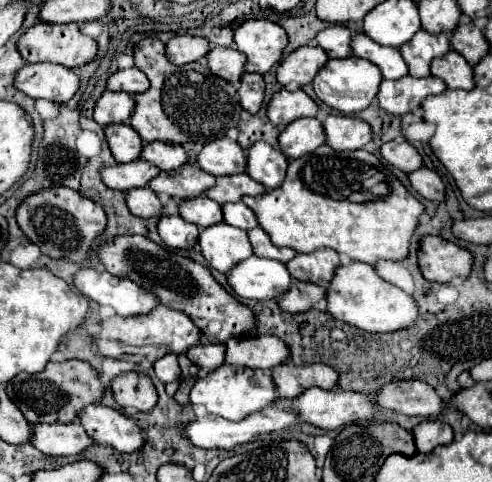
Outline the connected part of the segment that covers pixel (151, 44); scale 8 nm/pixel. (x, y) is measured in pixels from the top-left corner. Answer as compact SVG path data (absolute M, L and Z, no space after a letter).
M148 37L134 47L134 65L150 79L150 89L134 95L136 105L130 119L130 125L144 141L194 141L204 145L238 125L238 113L242 107L238 103L236 87L222 77L212 75L204 59L176 67L166 59L164 43L156 37Z

